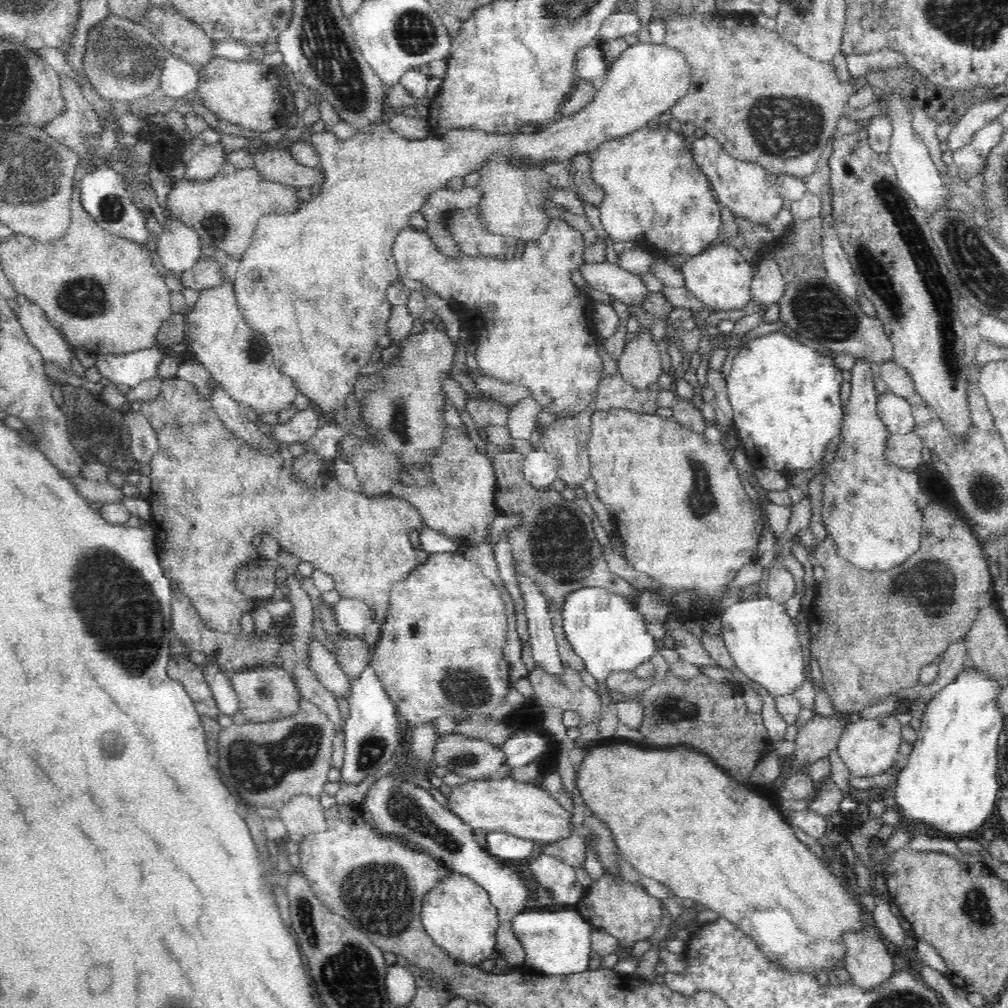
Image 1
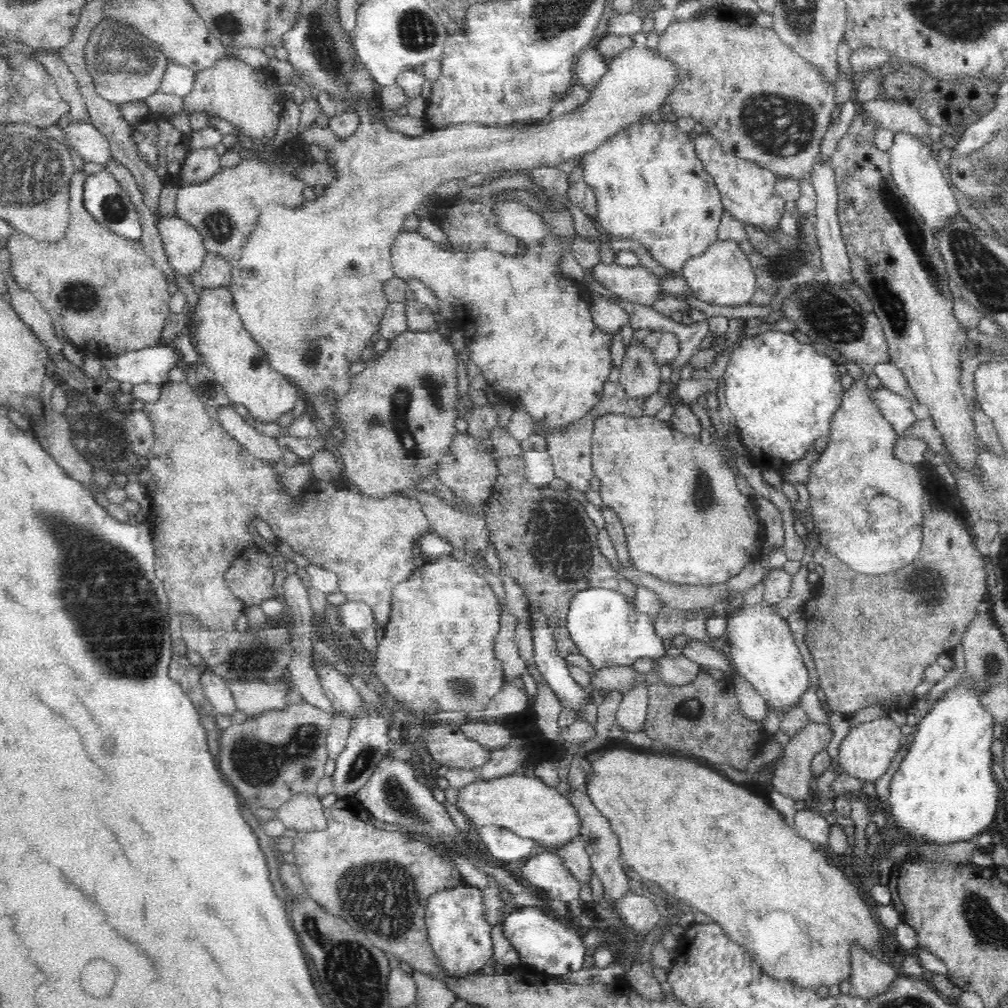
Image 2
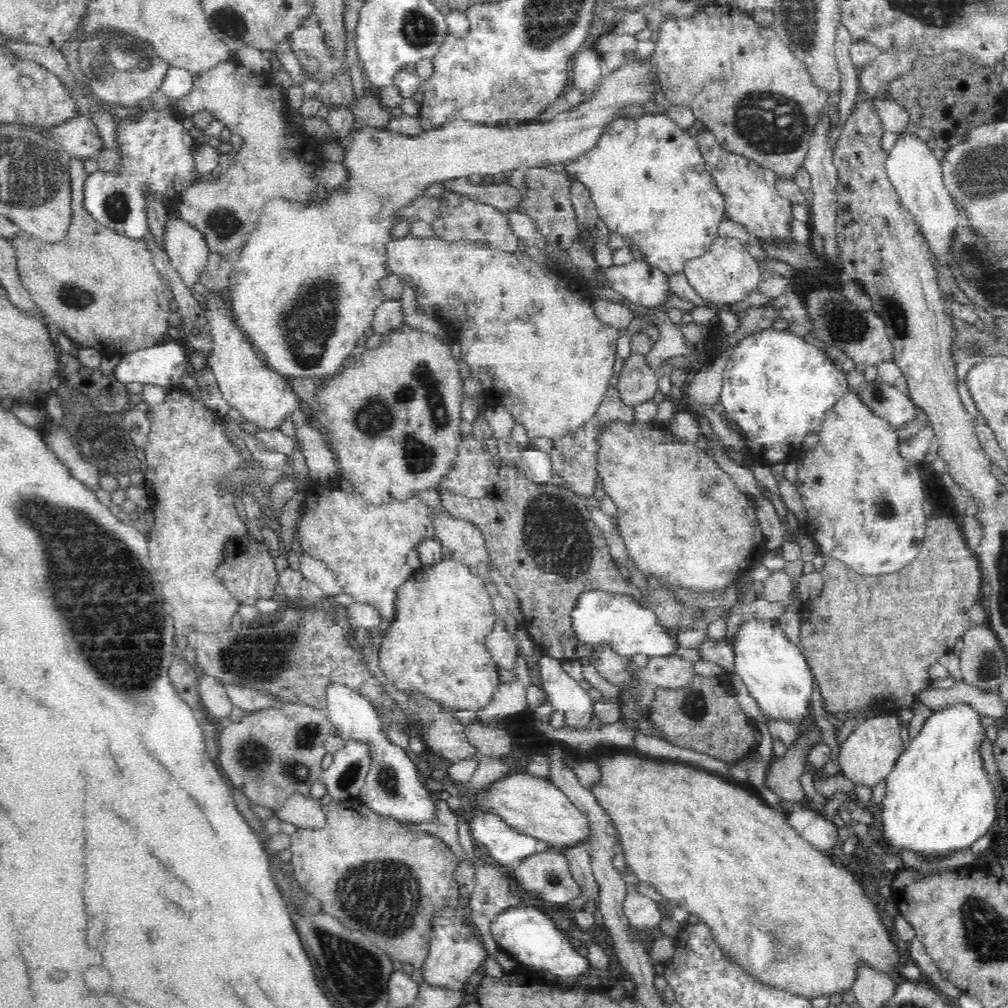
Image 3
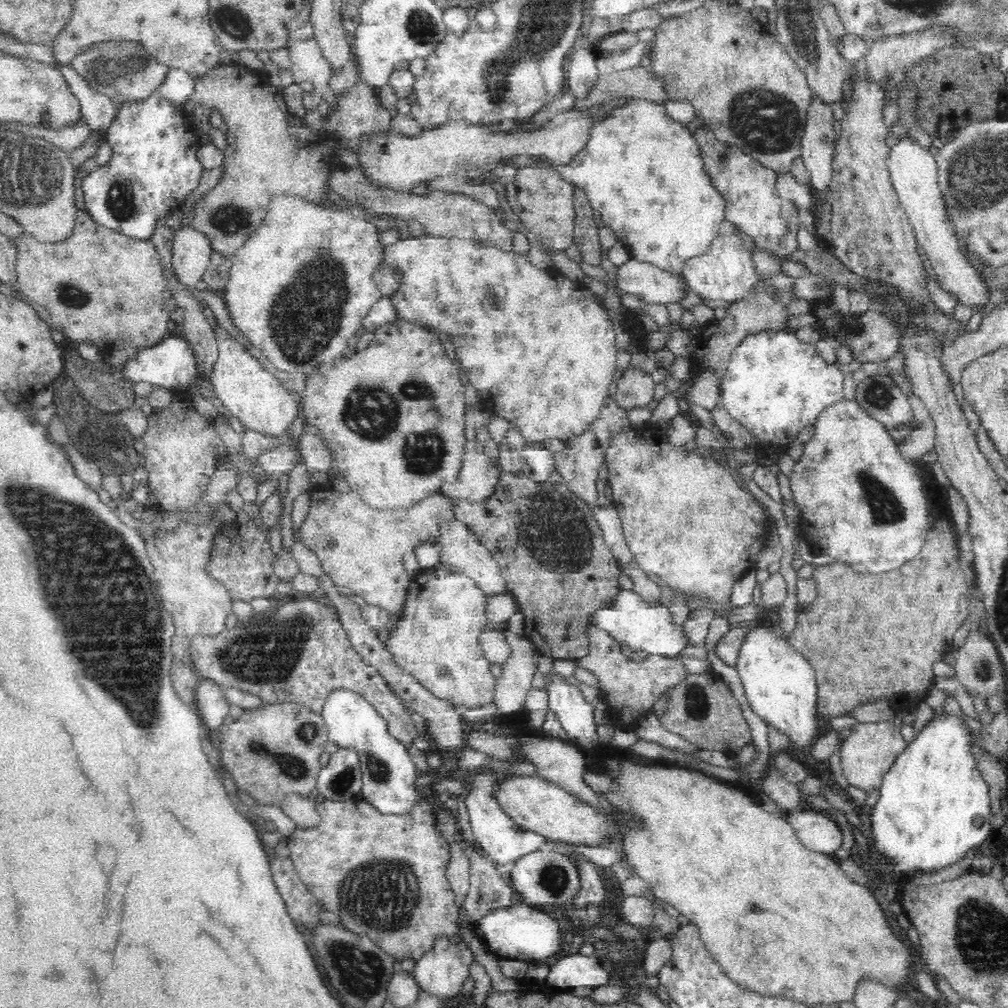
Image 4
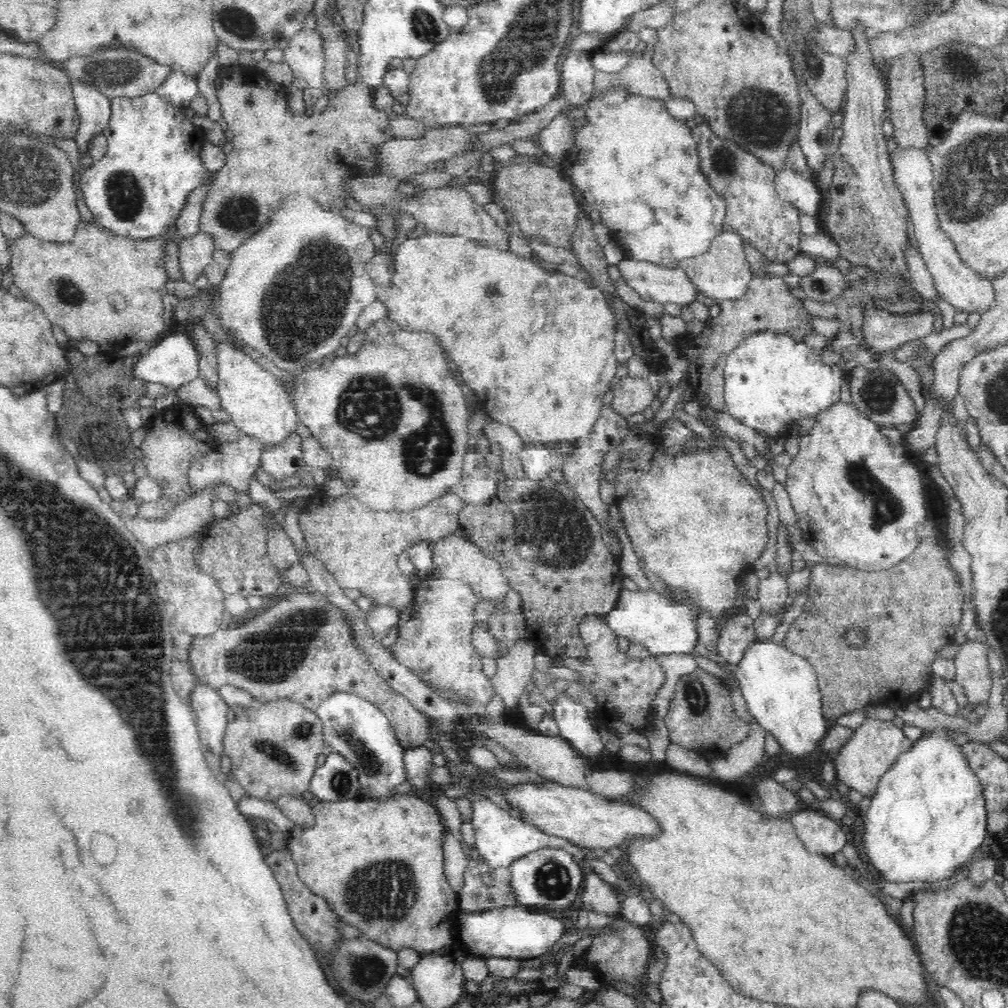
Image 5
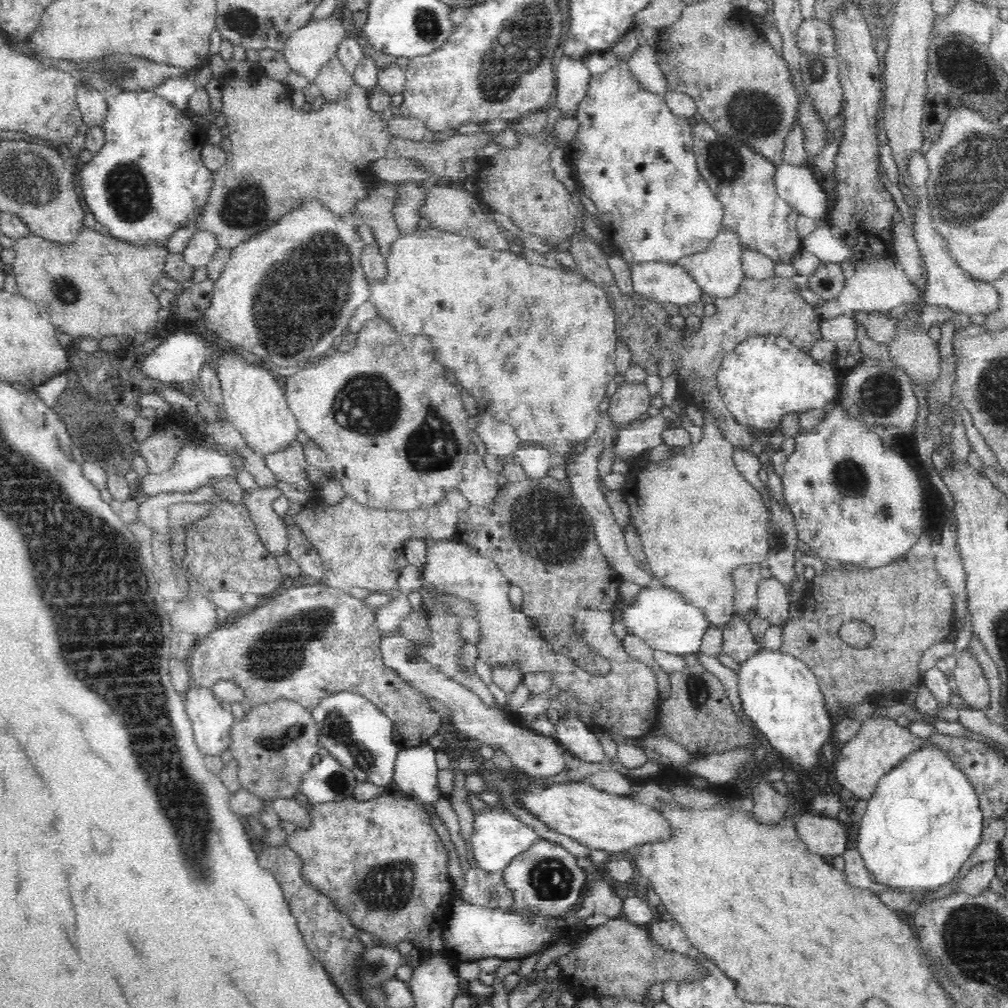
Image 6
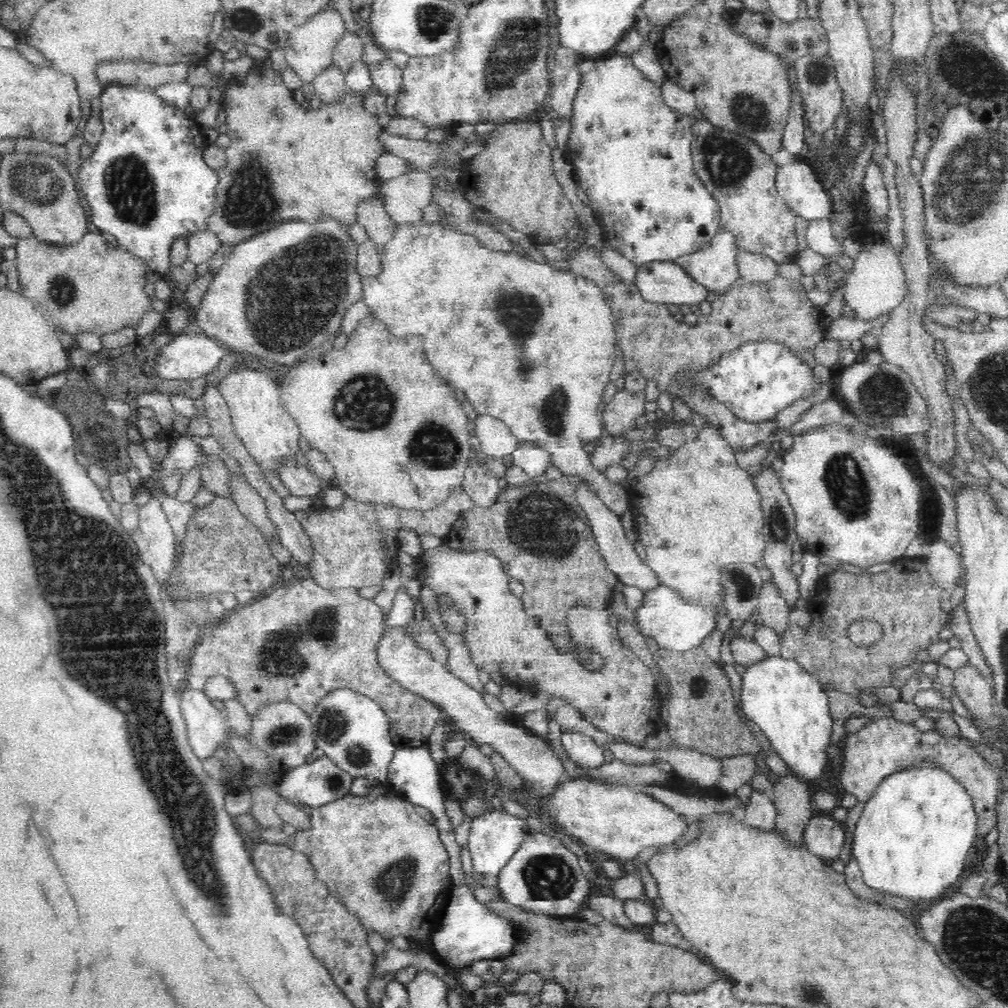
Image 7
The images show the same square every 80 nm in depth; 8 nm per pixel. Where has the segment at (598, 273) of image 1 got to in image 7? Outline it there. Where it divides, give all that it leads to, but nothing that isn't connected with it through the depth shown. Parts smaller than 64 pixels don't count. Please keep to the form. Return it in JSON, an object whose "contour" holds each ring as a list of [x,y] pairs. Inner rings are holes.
{"contour":[[[648,262],[638,268],[634,280],[645,299],[664,305],[700,304],[710,294],[674,262]]]}

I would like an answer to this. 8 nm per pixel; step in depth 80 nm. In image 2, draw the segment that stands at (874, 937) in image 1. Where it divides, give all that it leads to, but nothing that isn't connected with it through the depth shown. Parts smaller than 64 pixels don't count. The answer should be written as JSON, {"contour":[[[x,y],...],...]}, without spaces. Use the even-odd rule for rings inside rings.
{"contour":[[[858,947],[852,956],[852,986],[856,997],[870,1002],[880,994],[886,995],[898,977],[887,958],[874,958]]]}

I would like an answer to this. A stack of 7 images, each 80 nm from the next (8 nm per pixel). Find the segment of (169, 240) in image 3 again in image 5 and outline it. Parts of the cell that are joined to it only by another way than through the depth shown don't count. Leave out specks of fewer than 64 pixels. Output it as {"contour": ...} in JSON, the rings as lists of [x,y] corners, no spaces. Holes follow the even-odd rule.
{"contour":[[[200,230],[186,238],[179,247],[179,263],[183,280],[194,283],[211,263],[216,245],[212,235]]]}

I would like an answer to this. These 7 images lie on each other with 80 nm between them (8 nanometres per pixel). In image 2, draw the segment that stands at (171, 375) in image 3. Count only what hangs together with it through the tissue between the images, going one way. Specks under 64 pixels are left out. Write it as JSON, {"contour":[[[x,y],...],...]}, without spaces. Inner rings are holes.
{"contour":[[[161,343],[116,356],[102,356],[102,366],[110,378],[131,385],[144,382],[165,385],[170,372],[184,365],[180,351],[172,343]]]}

